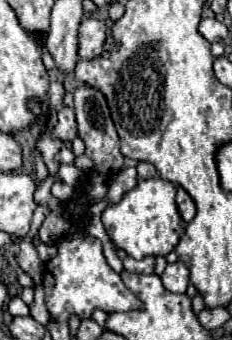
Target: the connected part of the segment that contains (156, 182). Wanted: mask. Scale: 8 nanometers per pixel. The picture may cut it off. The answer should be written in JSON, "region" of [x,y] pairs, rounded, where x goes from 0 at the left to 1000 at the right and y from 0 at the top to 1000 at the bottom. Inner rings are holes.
{"region":[[[608,526],[582,556],[565,556],[504,603],[444,621],[444,662],[478,709],[522,726],[573,762],[616,762],[634,750],[720,750],[754,732],[780,691],[797,685],[797,656],[754,603],[754,544],[703,526]]]}

